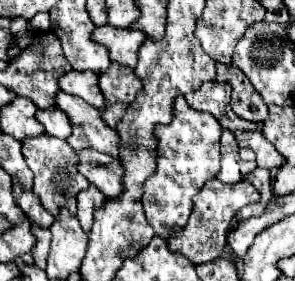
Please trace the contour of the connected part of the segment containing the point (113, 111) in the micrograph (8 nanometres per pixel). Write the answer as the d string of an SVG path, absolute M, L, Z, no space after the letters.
M115 104L115 106L111 106L107 112L103 112L101 116L103 116L105 124L109 124L111 128L115 128L113 124L117 124L117 122L123 118L123 112L125 112L125 110L127 110L127 106L123 106L123 104L117 106L117 104Z

